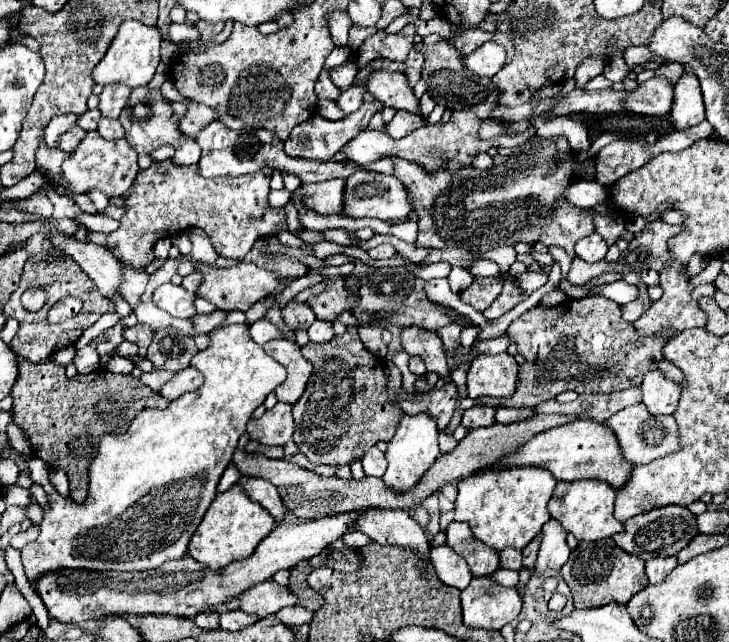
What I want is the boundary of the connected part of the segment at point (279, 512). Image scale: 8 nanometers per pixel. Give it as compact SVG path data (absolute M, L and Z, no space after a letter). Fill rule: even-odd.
M243 476L243 478L239 480L239 486L245 490L245 494L247 494L251 500L255 500L255 502L259 502L263 508L267 508L269 514L275 516L277 522L283 520L283 516L285 516L287 510L285 510L281 498L279 498L277 488L275 488L271 482L263 480L263 478Z

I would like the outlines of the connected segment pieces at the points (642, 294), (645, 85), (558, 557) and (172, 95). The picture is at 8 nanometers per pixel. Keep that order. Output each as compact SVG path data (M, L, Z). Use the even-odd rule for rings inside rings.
M637 284L637 290L639 290L639 296L637 296L633 302L621 304L623 318L627 318L629 322L635 322L635 320L651 306L651 300L649 300L649 296L647 296L647 286L645 286L645 284Z
M653 76L645 82L639 82L637 88L627 94L623 106L635 114L665 116L671 110L671 96L673 96L671 82Z
M551 518L541 530L541 546L535 572L543 572L547 568L561 568L567 562L569 554L571 550L567 546L567 530L563 530L561 524Z
M165 80L161 88L165 88L165 90L161 90L161 94L163 94L169 102L187 102L185 98L181 98L181 96L175 92L175 84L173 84L173 80Z

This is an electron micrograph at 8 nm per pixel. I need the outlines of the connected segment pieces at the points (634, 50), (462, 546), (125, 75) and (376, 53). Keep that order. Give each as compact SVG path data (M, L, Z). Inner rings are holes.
M631 46L631 48L625 50L623 58L625 58L625 62L627 62L629 68L633 68L633 66L643 66L645 62L659 62L659 64L667 62L667 60L663 60L663 58L657 58L657 56L649 50L649 46Z
M451 522L445 530L445 544L465 558L471 574L475 578L489 576L499 568L499 554L493 548L487 548L481 540L473 538L469 526L465 522Z
M135 20L123 22L119 26L119 32L113 38L107 54L93 68L93 80L101 86L119 82L119 84L129 86L131 90L147 86L157 70L157 64L159 64L159 44L161 44L161 32L157 26L145 26Z
M411 24L405 26L397 34L385 34L383 30L379 30L375 36L367 38L361 44L361 48L355 52L355 60L359 66L365 66L365 64L373 62L375 58L403 62L407 58L409 50L413 48L413 36L415 36L415 28Z

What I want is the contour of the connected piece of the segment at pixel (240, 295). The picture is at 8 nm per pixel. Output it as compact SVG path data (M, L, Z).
M195 262L195 270L201 272L203 280L197 288L197 294L203 296L207 302L215 304L219 310L249 310L255 302L263 300L265 296L273 294L277 282L281 280L279 274L273 274L269 270L263 270L263 268L257 268L255 264L249 264L249 262L239 262L231 268L213 268L209 264L203 264L203 262Z

